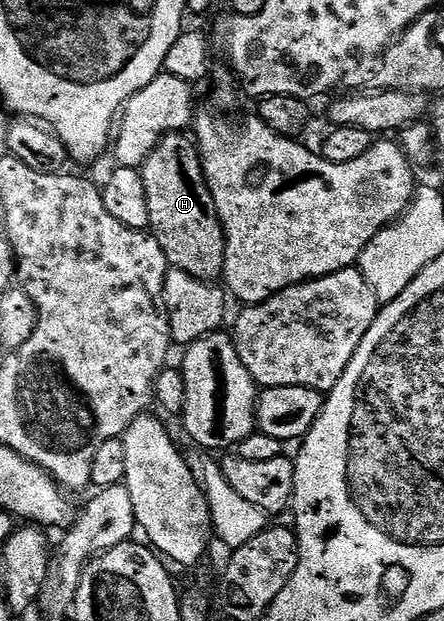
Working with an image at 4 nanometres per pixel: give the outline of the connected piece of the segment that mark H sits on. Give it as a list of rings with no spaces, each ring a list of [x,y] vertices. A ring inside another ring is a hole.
[[[169,133],[167,137],[162,137],[158,146],[150,152],[148,159],[142,164],[140,172],[150,220],[148,229],[156,239],[156,243],[160,243],[160,251],[164,251],[167,266],[184,271],[198,281],[213,282],[222,276],[226,241],[222,238],[222,225],[218,222],[214,200],[210,188],[206,185],[202,158],[198,156],[195,142],[187,137],[182,133]]]

